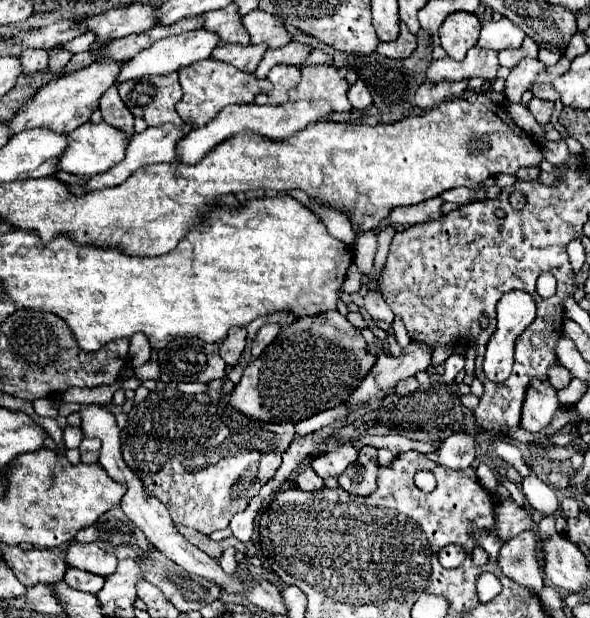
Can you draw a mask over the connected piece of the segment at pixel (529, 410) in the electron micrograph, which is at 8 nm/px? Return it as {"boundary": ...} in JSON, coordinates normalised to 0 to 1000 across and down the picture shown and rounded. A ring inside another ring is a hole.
{"boundary":[[[905,615],[892,634],[892,647],[885,657],[885,689],[905,702],[919,699],[936,683],[946,660],[949,650],[932,618]]]}

